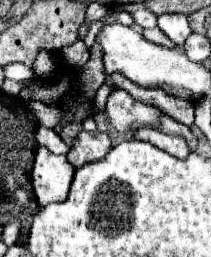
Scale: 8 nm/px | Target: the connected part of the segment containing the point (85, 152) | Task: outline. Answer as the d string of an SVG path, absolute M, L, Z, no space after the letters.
M79 132L69 154L67 160L75 166L81 168L83 164L95 162L95 160L103 160L103 156L111 150L111 140L107 134L103 132Z

